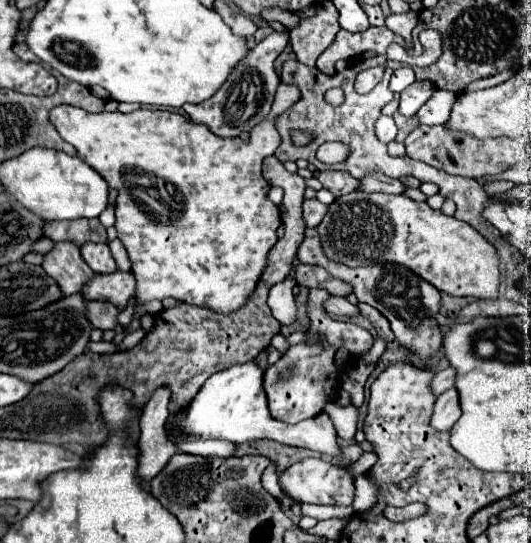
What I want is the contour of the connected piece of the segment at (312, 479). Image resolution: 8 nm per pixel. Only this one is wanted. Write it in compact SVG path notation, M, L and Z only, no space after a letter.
M305 457L285 471L279 473L281 487L297 501L297 503L315 503L315 505L337 505L347 507L353 503L355 497L355 485L353 477L345 467L331 465L329 461L317 459L317 457Z

